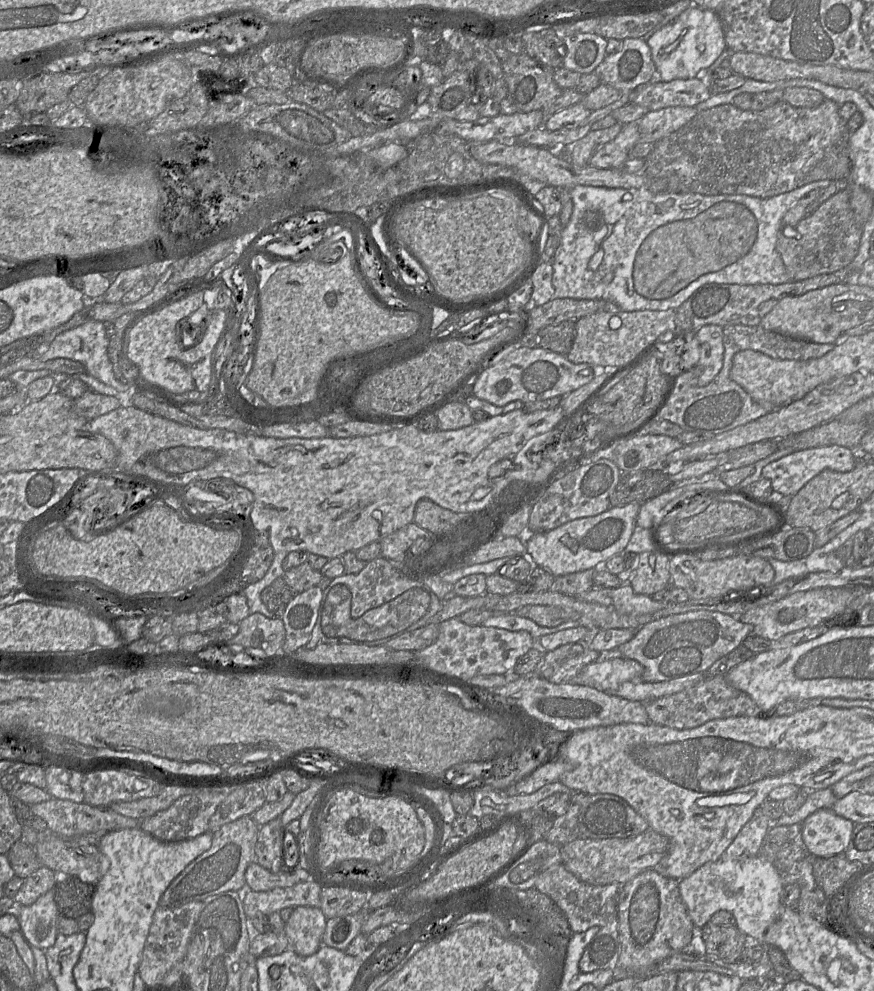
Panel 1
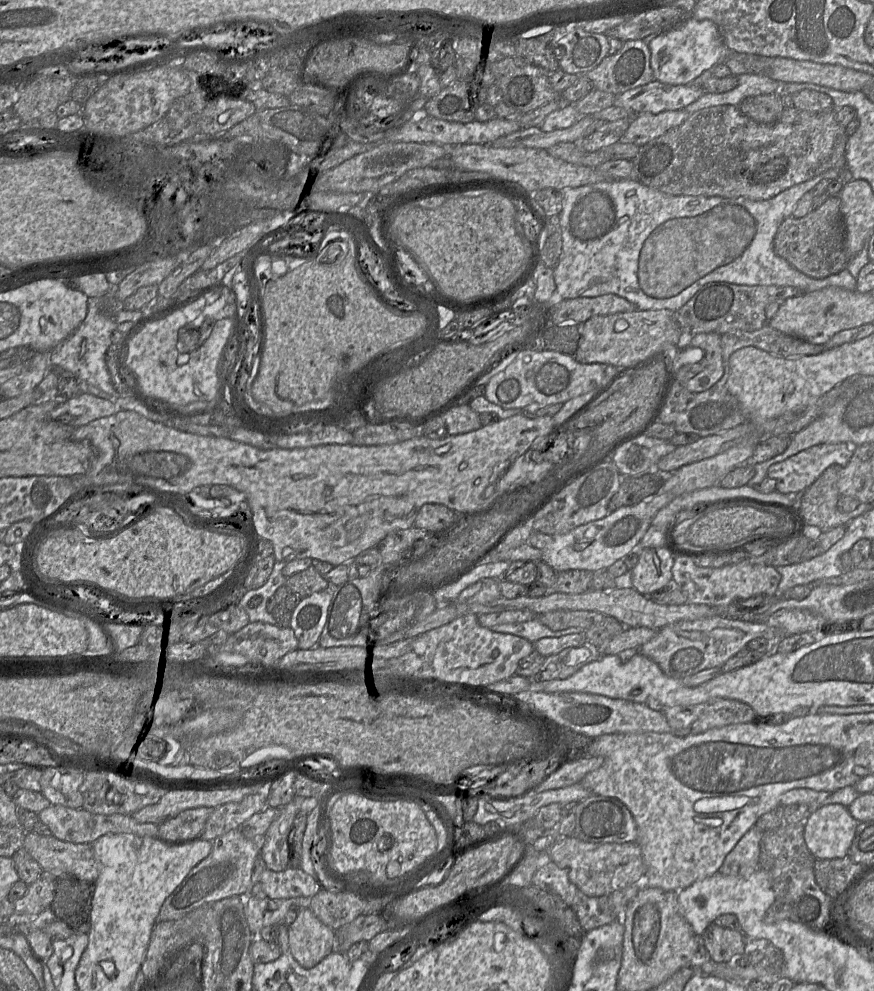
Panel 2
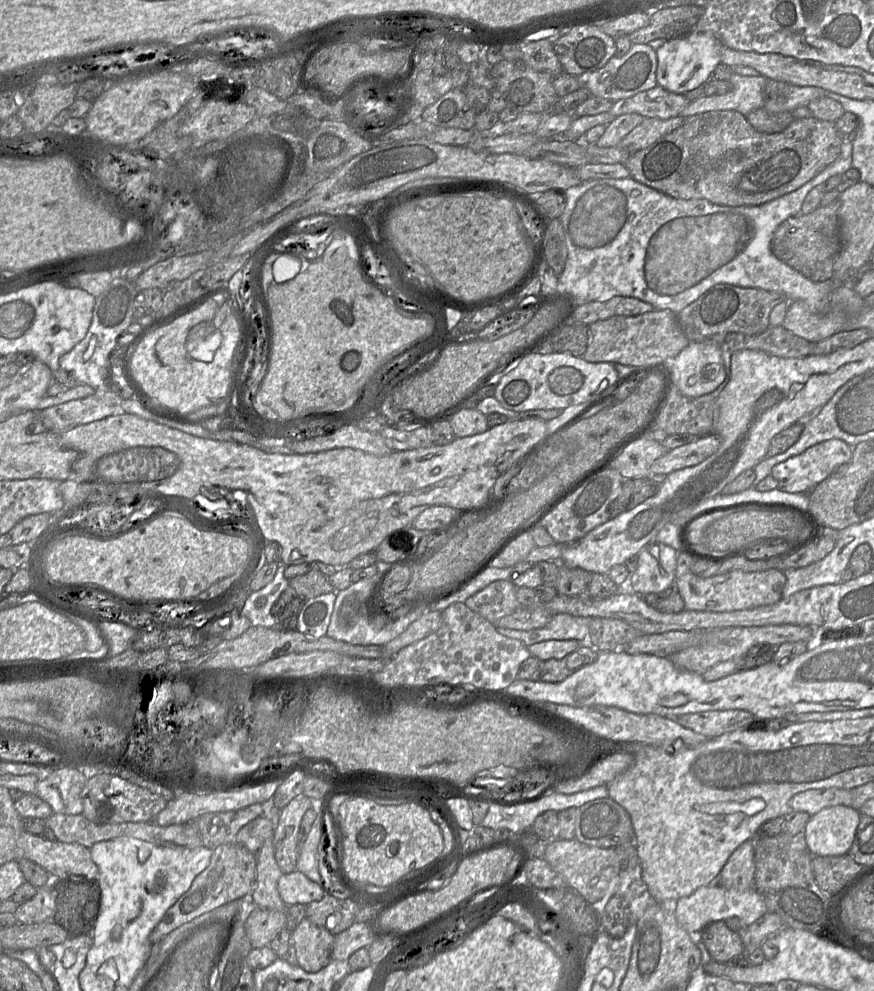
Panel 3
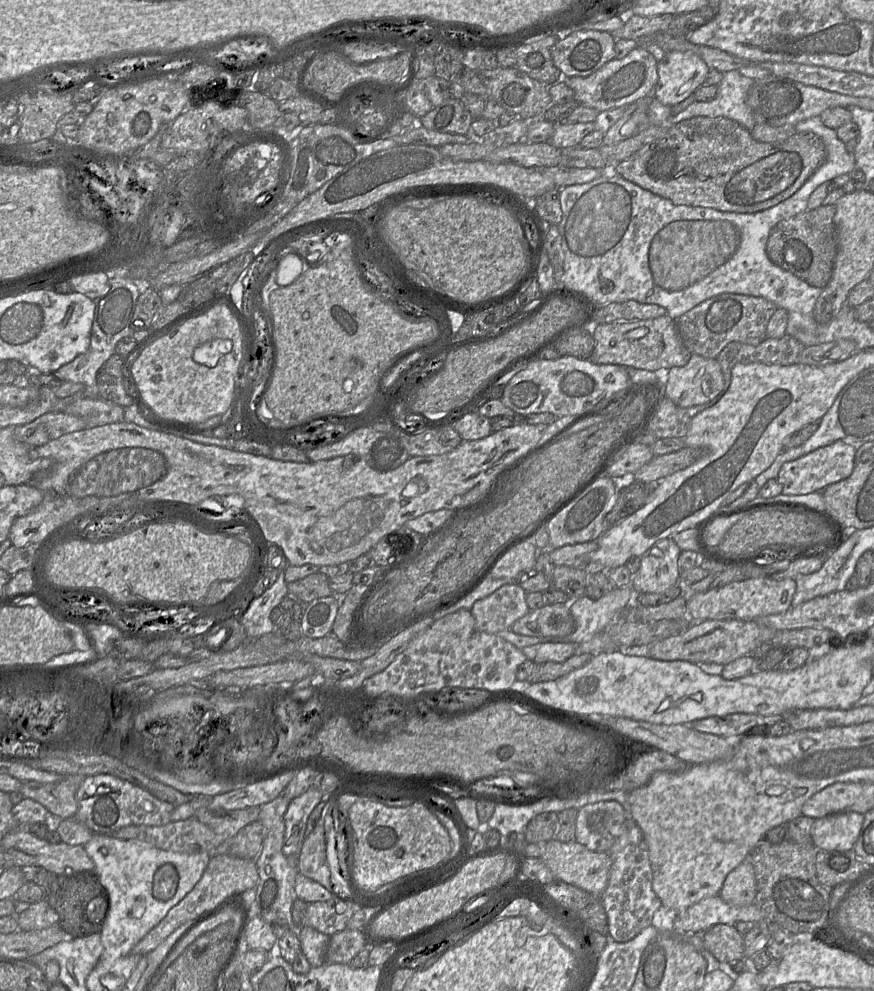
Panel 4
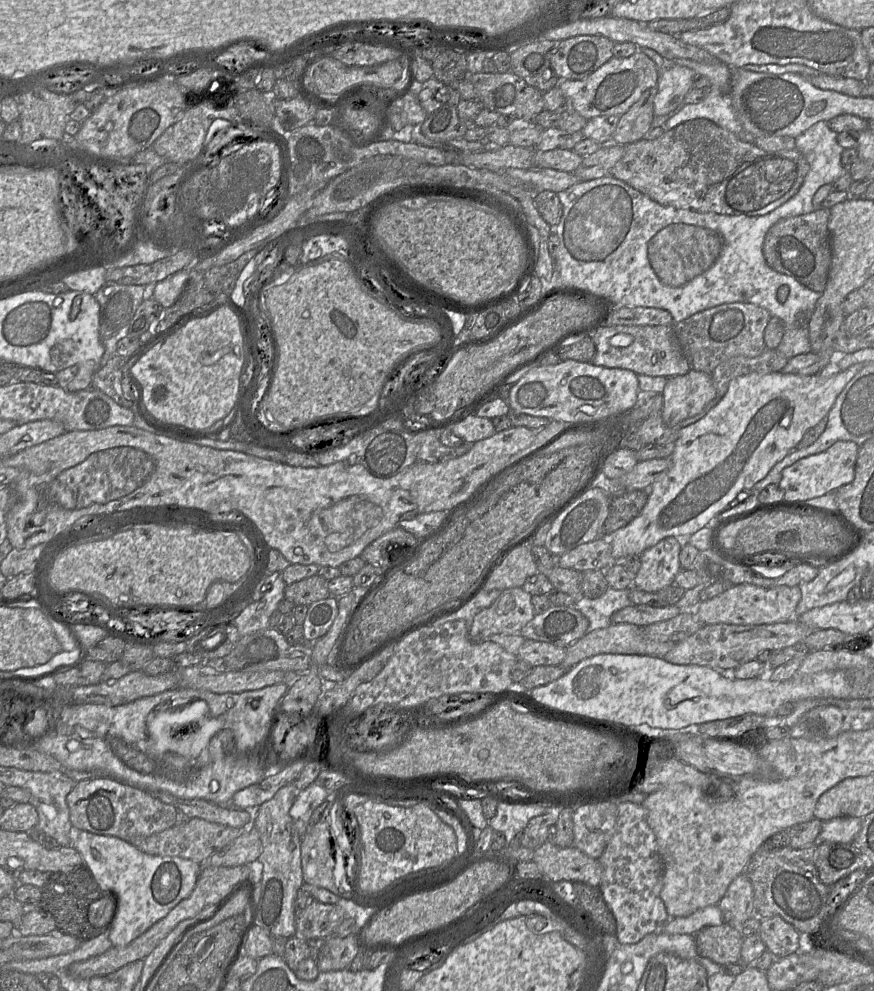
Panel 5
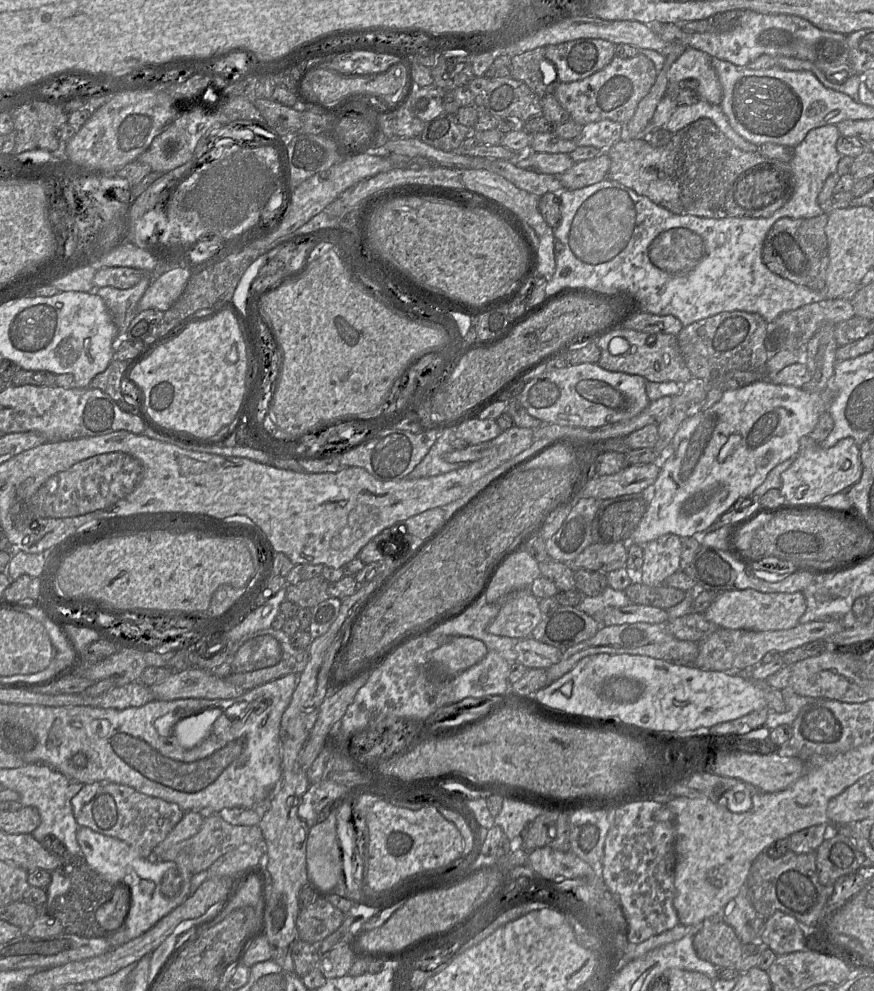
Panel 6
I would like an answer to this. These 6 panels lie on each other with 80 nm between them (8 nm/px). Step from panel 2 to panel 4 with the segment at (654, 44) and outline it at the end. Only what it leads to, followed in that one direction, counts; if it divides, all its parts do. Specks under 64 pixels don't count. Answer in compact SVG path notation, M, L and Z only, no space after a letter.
M670 52L658 62L658 81L653 96L662 104L674 106L704 84L710 68L691 52Z

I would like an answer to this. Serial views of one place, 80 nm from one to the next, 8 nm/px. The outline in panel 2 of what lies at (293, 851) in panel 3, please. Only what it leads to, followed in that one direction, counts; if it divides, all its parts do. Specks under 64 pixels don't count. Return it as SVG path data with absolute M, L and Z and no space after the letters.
M297 797L280 809L280 815L275 819L264 837L260 840L260 858L267 869L280 872L286 870L289 865L294 866L293 849L288 845L288 837L292 830L295 817L301 808L301 801L307 797Z

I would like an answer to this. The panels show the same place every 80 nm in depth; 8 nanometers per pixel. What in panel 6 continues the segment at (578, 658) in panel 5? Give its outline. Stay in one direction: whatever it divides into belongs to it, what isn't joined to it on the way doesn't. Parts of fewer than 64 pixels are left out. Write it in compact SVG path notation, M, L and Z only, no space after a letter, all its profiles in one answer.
M637 622L622 625L601 626L593 637L563 651L560 661L546 669L548 684L551 684L561 678L563 675L568 673L580 660L591 655L643 655L668 662L675 662L677 664L694 665L698 655L698 650L698 643L675 638L670 632L668 632L665 624Z

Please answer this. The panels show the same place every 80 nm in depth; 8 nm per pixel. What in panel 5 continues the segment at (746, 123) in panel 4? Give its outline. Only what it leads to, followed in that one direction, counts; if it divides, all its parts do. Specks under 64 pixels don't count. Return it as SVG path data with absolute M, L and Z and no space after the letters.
M709 87L709 92L698 103L683 103L666 121L667 129L695 118L706 118L722 128L735 134L740 140L754 143L755 137L743 128L732 106L729 92L723 92L716 87Z

